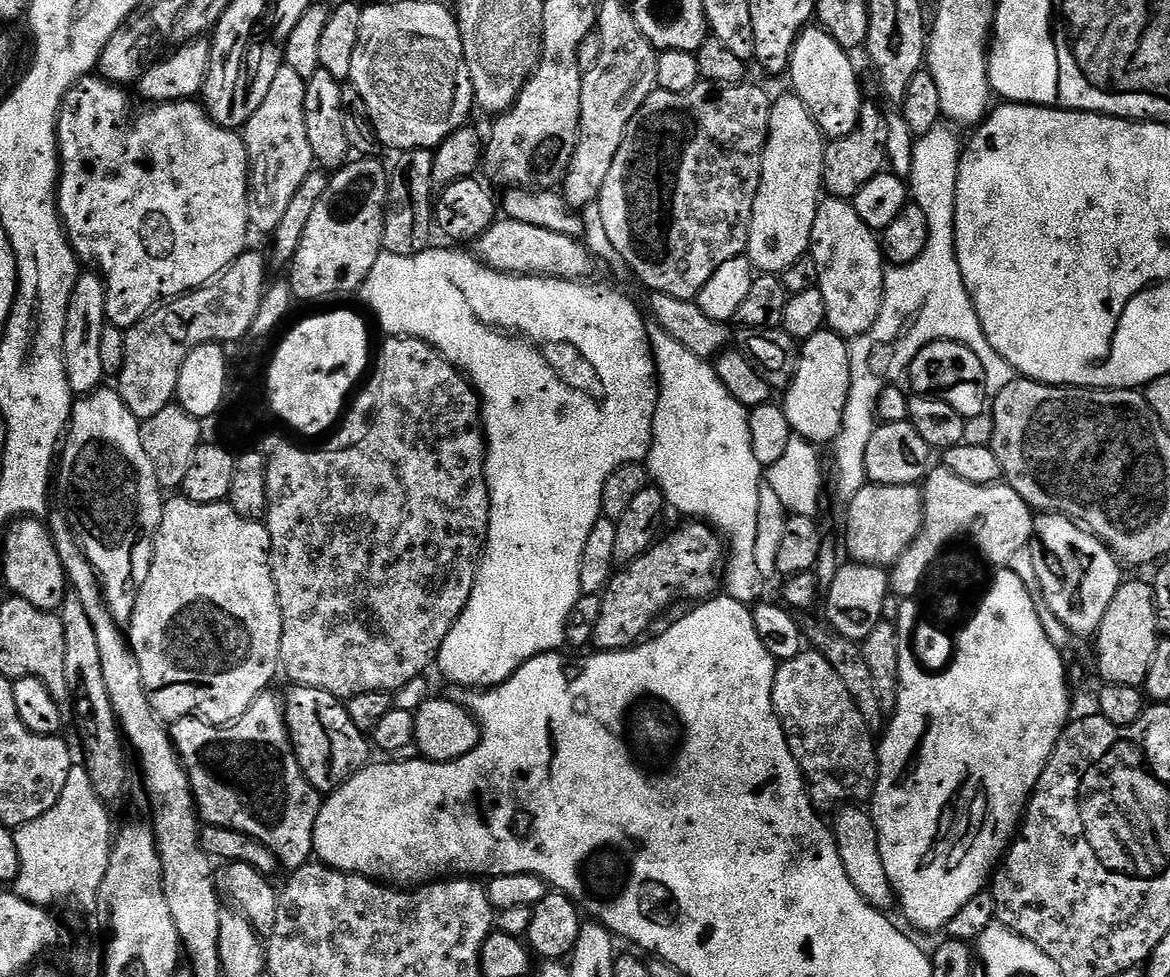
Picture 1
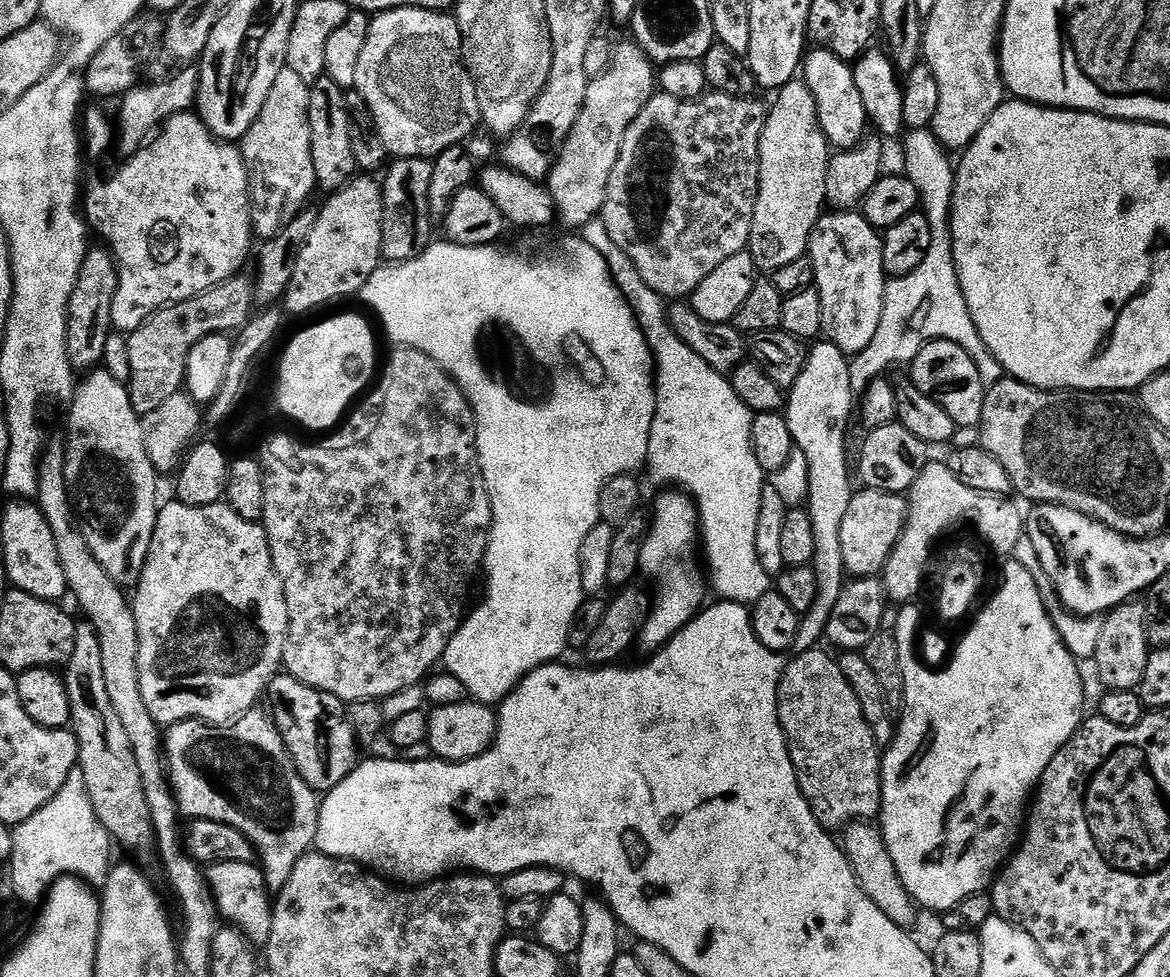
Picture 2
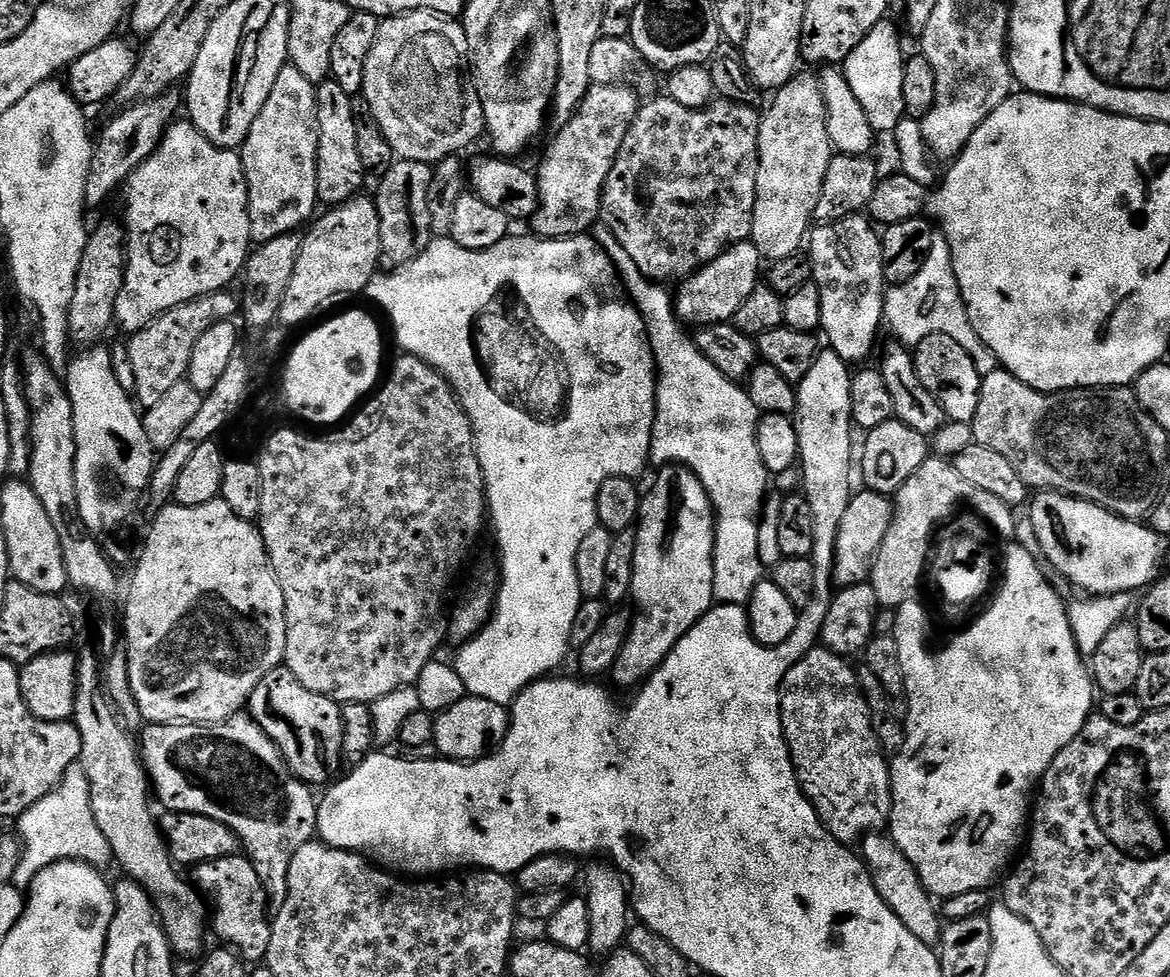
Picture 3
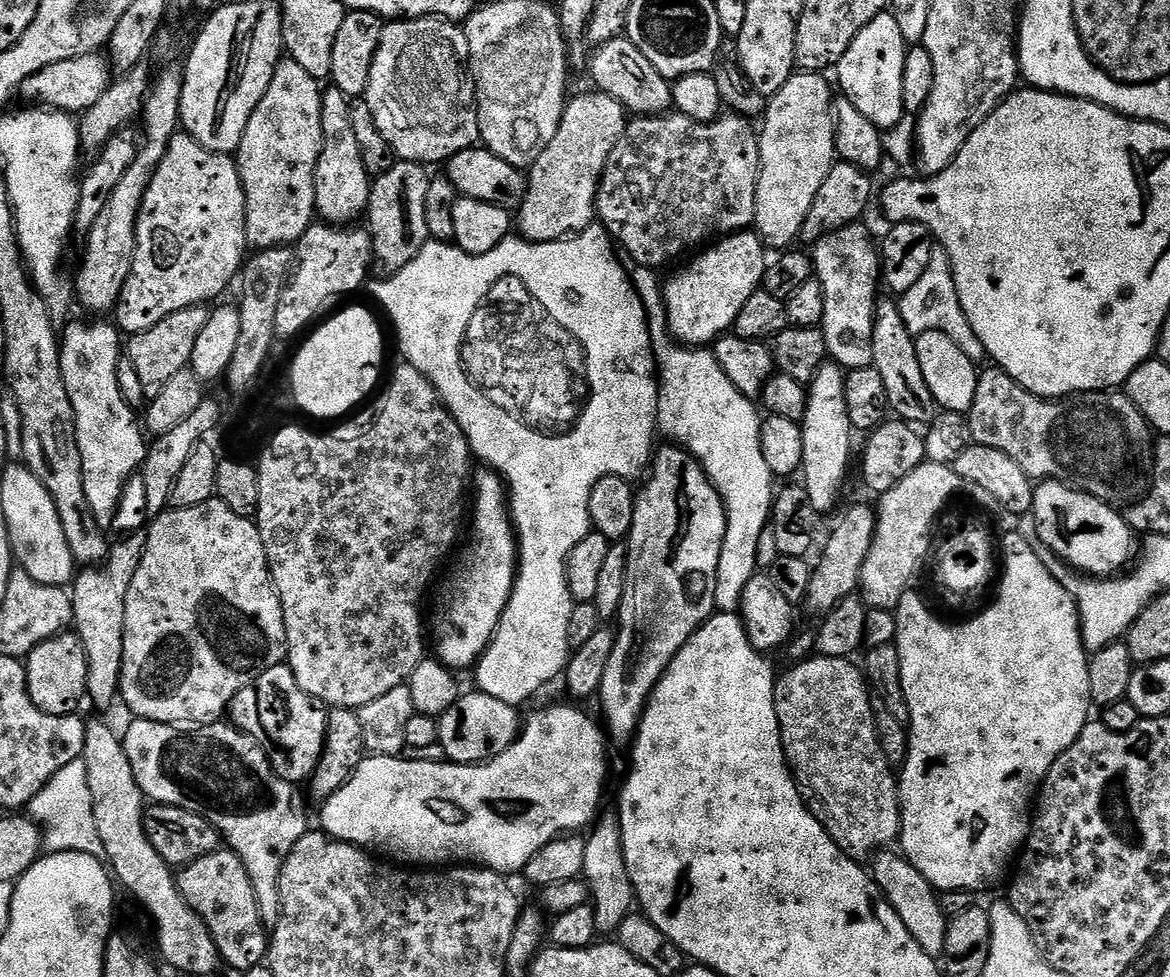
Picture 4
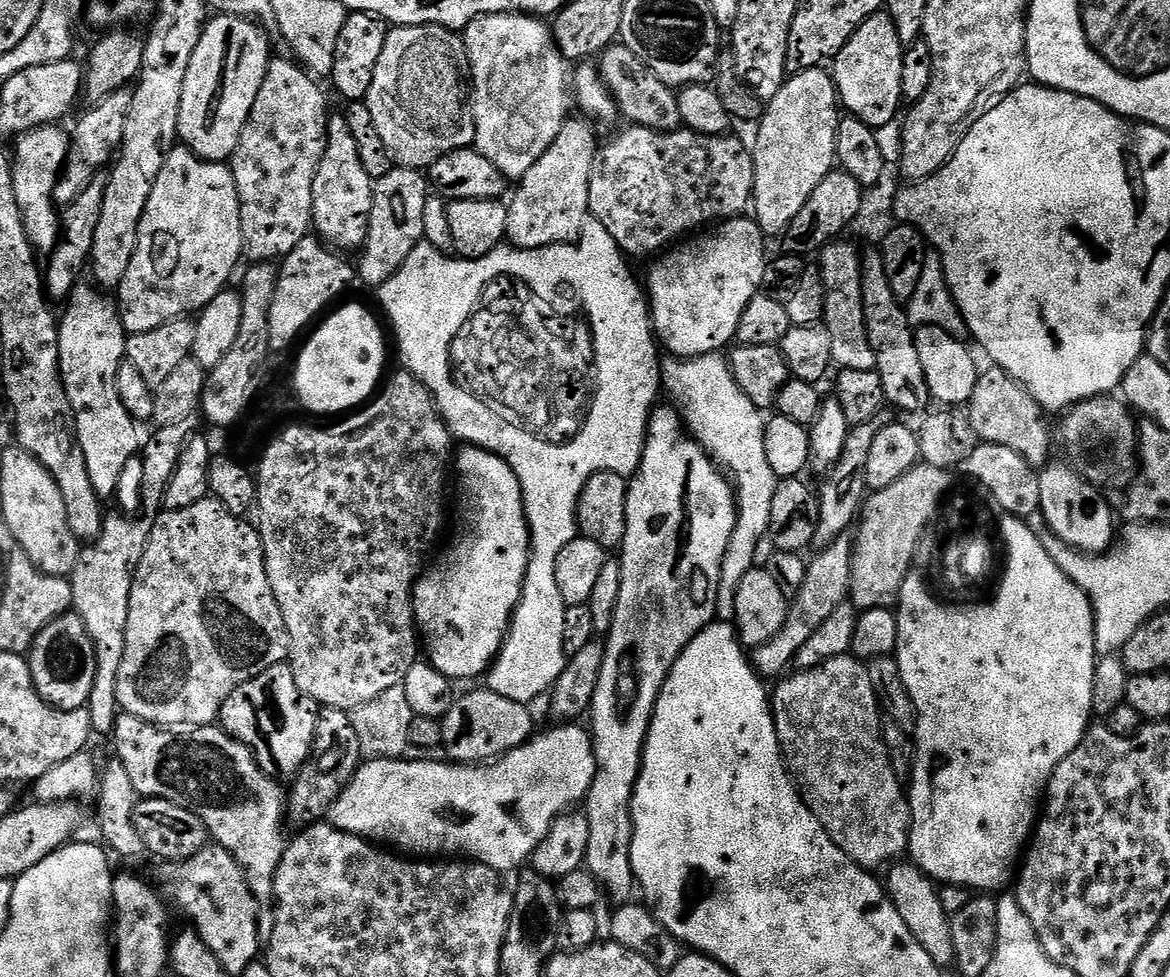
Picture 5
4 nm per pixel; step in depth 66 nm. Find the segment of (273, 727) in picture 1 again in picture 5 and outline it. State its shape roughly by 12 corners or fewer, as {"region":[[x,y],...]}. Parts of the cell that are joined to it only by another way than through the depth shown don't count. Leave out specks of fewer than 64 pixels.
{"region":[[121,711],[137,797],[198,814],[274,934],[285,785],[219,726]]}

